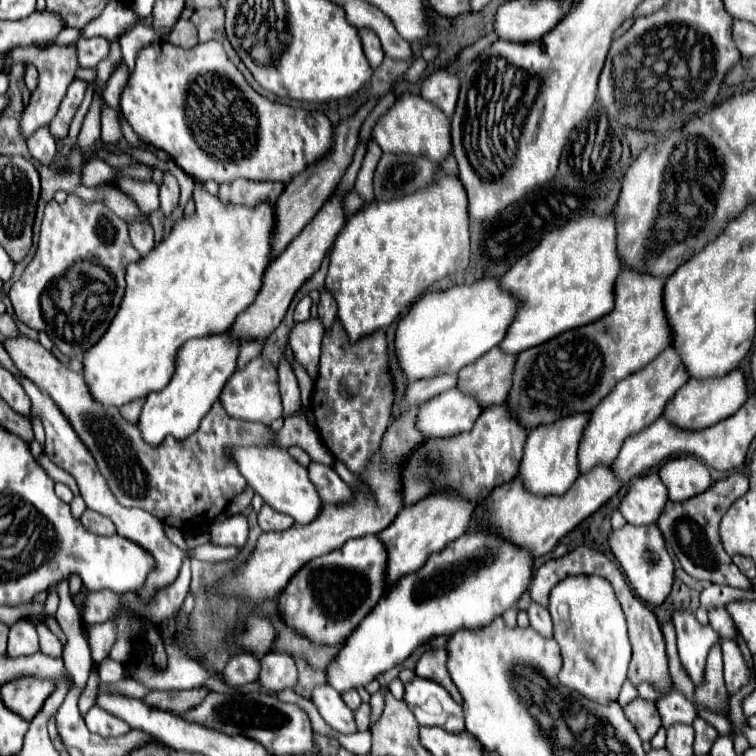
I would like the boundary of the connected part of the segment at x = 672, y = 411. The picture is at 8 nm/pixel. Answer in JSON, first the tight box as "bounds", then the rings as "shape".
{"bounds":[662,369,748,429],"shape":[[[734,369],[724,377],[708,379],[708,381],[688,379],[688,383],[682,385],[676,391],[676,395],[668,401],[662,417],[668,417],[668,421],[672,421],[680,429],[712,427],[714,423],[718,423],[718,421],[730,417],[732,413],[736,413],[736,409],[740,409],[740,405],[746,401],[746,395],[748,395],[746,383],[744,383],[744,375],[742,375],[740,369]]]}

